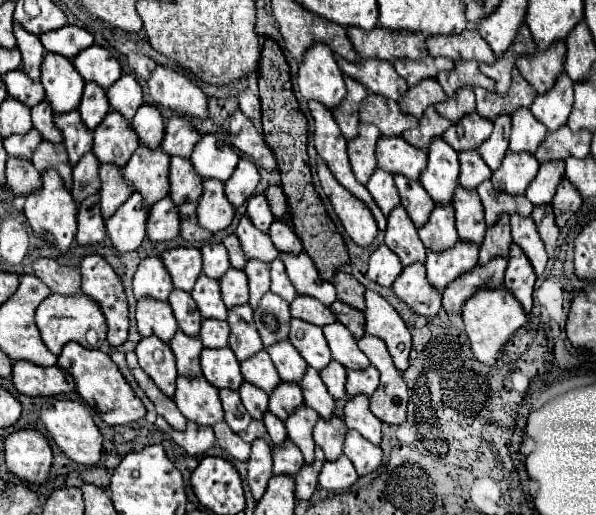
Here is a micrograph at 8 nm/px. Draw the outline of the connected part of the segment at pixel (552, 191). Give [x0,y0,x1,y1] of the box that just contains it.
[526,163,564,205]

